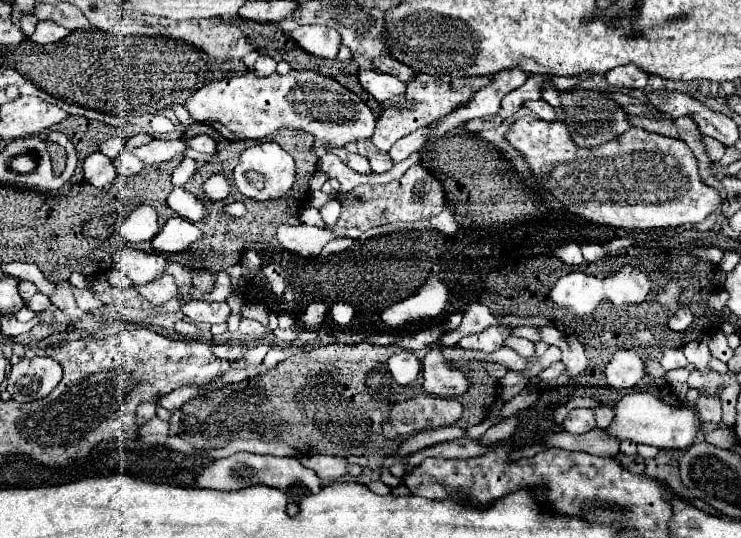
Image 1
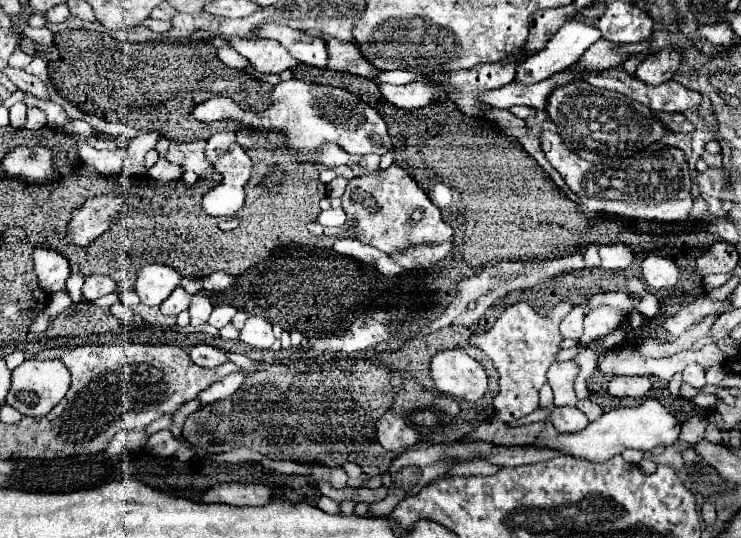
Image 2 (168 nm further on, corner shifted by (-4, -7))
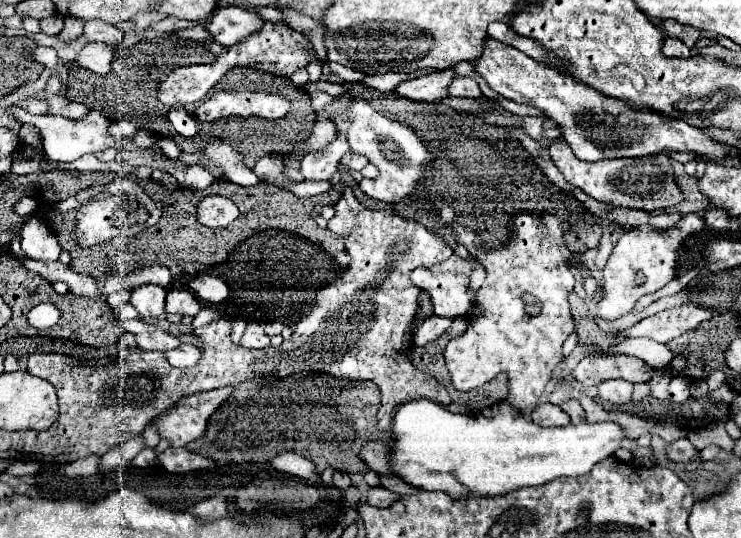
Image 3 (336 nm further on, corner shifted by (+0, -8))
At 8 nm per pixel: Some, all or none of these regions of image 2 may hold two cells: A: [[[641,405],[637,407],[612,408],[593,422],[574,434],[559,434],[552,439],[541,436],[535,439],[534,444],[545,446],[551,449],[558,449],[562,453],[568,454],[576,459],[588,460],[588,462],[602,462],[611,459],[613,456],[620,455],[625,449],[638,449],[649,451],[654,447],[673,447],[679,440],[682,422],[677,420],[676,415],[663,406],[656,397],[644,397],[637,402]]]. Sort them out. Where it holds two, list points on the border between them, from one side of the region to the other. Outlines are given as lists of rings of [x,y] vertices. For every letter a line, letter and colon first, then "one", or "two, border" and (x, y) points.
A: one

